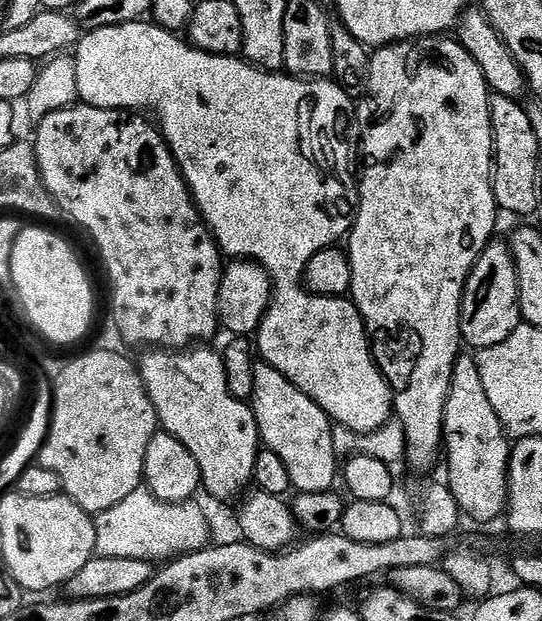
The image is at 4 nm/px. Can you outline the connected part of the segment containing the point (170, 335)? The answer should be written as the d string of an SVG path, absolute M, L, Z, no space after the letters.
M75 103L68 109L52 111L52 115L41 118L37 122L38 130L32 136L34 154L38 170L42 176L42 183L47 194L54 200L63 214L70 216L82 229L90 232L98 253L102 256L102 265L110 276L110 305L114 308L114 325L118 333L130 345L146 345L142 347L157 347L159 349L173 349L175 351L187 347L206 343L214 332L219 332L218 323L218 292L222 282L222 270L224 268L224 254L214 241L210 229L202 219L202 213L196 207L194 197L186 186L186 180L182 177L182 170L178 168L174 157L170 154L170 148L161 132L153 124L145 121L145 116L125 109L101 109L91 105Z

